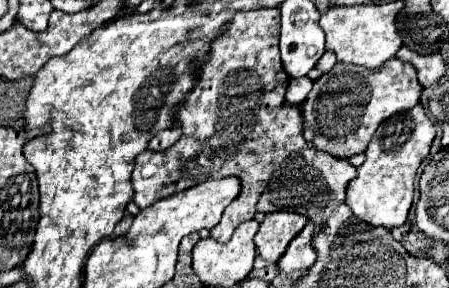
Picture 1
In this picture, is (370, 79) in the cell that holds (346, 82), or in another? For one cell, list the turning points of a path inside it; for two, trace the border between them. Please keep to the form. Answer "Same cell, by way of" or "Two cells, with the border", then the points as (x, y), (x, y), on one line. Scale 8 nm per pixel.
Same cell, by way of (358, 80)

